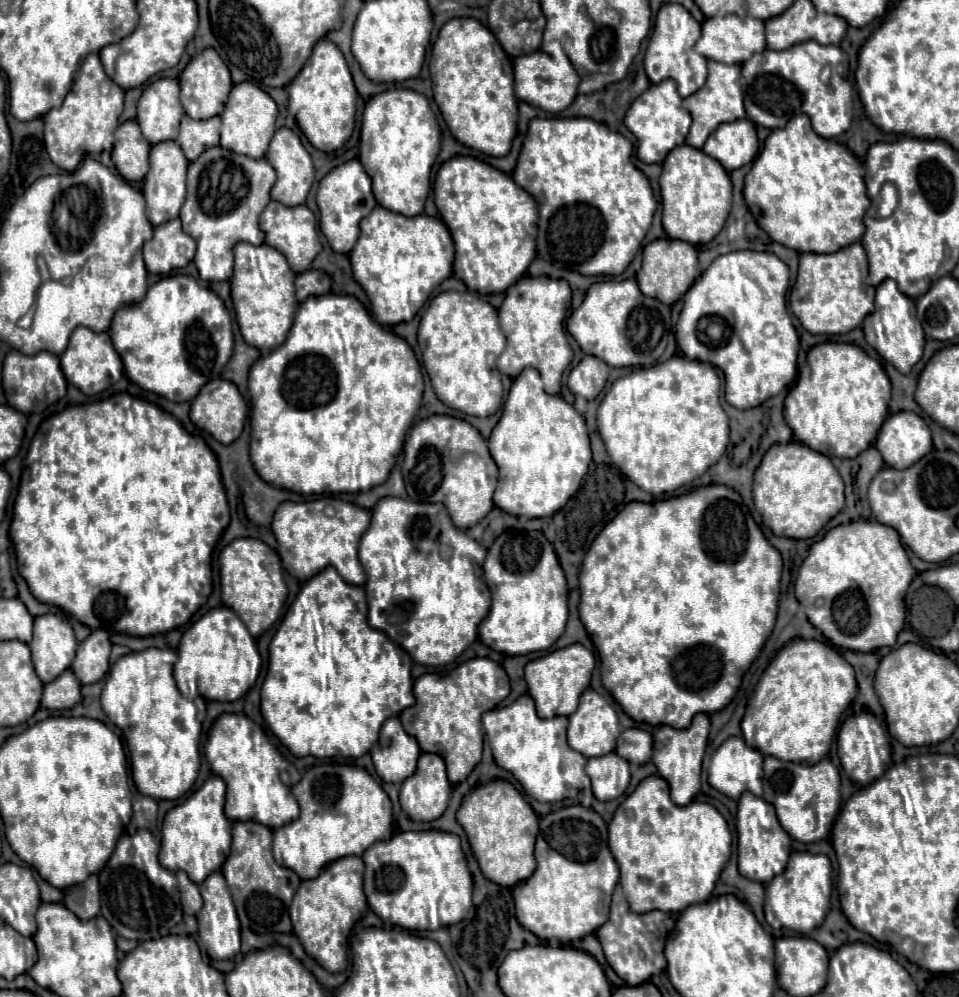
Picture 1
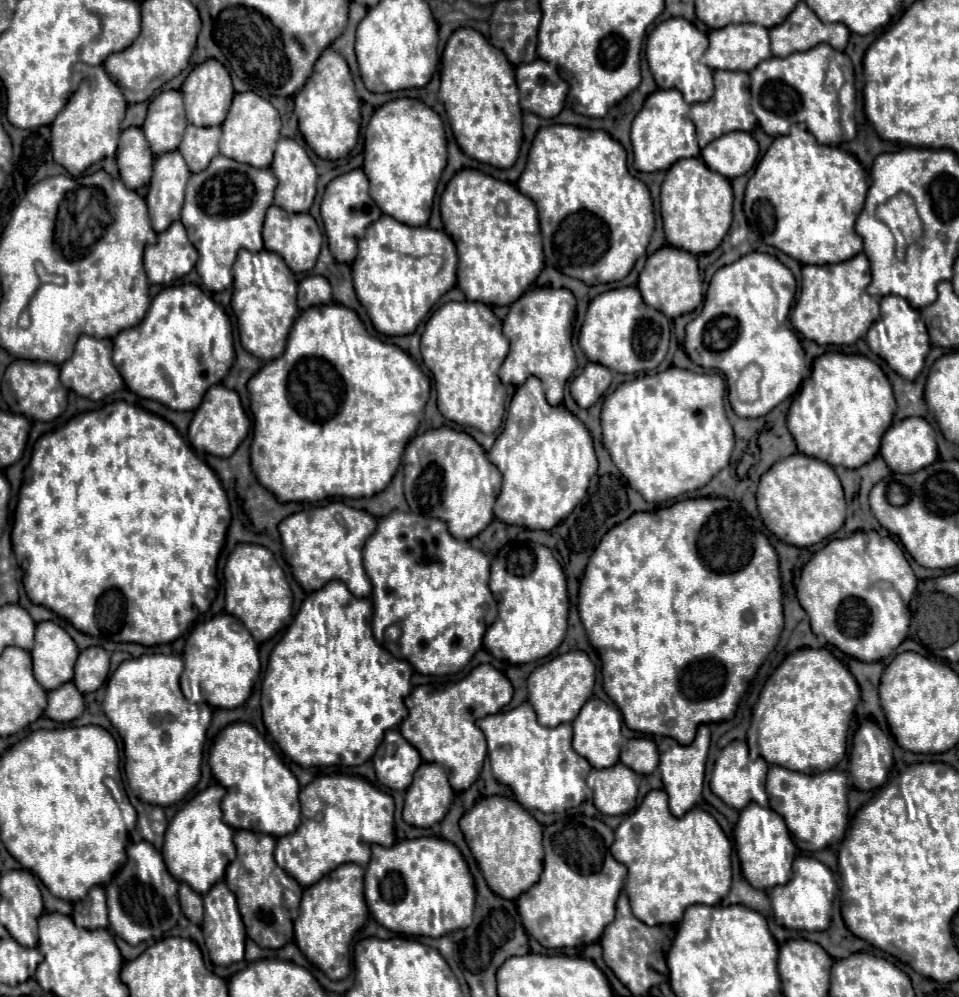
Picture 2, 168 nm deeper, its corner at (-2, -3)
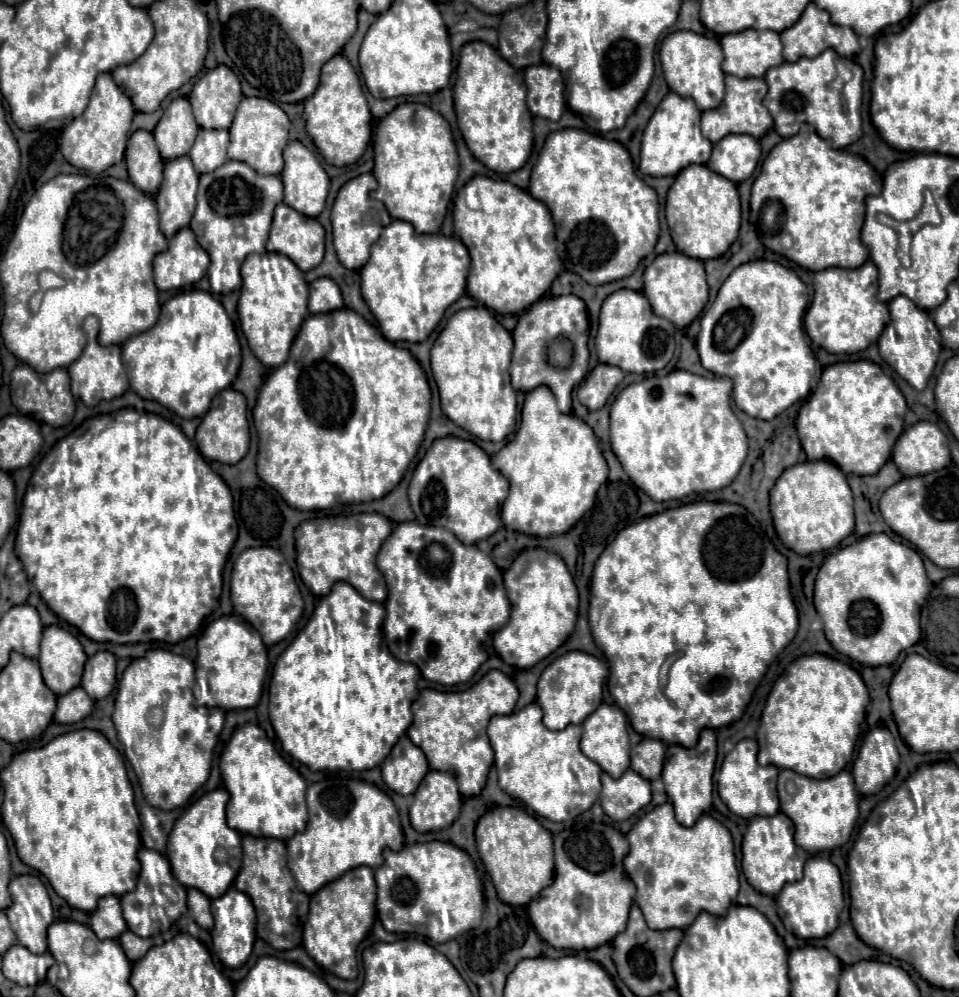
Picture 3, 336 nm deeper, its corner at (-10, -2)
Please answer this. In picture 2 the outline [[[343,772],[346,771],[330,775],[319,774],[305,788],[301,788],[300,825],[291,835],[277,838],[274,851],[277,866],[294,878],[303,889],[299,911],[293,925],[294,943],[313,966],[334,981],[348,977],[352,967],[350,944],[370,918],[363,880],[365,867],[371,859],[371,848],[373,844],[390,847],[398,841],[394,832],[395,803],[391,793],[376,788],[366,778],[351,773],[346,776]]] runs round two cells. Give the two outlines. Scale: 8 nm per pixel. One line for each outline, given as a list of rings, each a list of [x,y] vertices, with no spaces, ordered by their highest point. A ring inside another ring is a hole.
[[[346,771],[317,777],[301,788],[300,825],[291,835],[277,838],[274,851],[277,866],[294,878],[302,889],[316,884],[341,864],[367,867],[373,844],[390,847],[397,843],[394,829],[395,803],[388,790],[382,791],[366,778]]]
[[[346,863],[303,889],[299,911],[293,925],[295,945],[304,957],[330,980],[347,978],[352,967],[351,942],[370,918],[364,894],[365,867]]]

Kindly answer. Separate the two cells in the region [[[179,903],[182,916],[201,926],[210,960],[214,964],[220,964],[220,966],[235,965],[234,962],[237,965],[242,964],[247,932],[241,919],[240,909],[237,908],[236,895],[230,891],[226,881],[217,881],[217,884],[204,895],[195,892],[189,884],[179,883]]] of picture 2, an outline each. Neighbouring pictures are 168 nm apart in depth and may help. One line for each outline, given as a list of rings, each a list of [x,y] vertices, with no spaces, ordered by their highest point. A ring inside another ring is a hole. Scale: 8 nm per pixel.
[[[217,881],[217,884],[209,889],[207,894],[203,895],[204,917],[201,921],[201,930],[204,932],[206,948],[210,954],[210,960],[220,966],[242,964],[245,957],[245,942],[247,941],[247,932],[241,919],[240,909],[237,908],[236,895],[228,888],[226,881]]]
[[[179,883],[179,903],[182,916],[196,925],[201,925],[204,917],[203,895],[195,892],[189,884]]]

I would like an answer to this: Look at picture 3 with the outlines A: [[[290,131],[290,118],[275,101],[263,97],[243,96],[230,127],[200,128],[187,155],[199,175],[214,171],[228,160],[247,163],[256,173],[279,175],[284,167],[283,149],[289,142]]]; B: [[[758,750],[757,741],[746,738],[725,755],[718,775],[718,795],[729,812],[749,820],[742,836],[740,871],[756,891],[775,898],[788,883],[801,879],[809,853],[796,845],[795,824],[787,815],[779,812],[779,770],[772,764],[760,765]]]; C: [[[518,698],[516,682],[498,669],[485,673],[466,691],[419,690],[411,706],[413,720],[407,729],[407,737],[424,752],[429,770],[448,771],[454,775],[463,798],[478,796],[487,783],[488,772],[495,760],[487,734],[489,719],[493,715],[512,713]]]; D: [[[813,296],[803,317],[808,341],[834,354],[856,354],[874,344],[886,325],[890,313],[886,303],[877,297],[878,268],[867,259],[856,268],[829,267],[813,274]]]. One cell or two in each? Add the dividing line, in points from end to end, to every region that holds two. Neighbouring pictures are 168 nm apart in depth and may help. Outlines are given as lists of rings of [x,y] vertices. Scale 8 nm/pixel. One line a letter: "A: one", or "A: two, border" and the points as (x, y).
A: two, border (227, 129), (228, 146), (226, 154), (229, 159)
B: two, border (778, 812), (776, 811), (771, 815), (753, 815), (748, 819)
C: one
D: one

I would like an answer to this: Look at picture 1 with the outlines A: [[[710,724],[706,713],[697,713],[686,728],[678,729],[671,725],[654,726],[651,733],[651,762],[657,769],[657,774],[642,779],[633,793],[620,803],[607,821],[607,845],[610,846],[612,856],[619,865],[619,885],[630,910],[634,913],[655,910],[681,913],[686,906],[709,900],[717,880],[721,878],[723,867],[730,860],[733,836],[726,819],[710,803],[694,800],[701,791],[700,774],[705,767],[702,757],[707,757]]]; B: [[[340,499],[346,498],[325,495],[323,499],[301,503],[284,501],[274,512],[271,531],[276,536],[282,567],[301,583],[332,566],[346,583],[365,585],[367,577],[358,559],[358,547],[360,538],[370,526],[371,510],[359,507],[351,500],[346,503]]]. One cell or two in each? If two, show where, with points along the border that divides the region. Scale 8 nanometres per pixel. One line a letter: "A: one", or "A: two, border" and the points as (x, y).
A: two, border (657, 774), (668, 785), (669, 797), (676, 804), (687, 804), (693, 800)
B: one

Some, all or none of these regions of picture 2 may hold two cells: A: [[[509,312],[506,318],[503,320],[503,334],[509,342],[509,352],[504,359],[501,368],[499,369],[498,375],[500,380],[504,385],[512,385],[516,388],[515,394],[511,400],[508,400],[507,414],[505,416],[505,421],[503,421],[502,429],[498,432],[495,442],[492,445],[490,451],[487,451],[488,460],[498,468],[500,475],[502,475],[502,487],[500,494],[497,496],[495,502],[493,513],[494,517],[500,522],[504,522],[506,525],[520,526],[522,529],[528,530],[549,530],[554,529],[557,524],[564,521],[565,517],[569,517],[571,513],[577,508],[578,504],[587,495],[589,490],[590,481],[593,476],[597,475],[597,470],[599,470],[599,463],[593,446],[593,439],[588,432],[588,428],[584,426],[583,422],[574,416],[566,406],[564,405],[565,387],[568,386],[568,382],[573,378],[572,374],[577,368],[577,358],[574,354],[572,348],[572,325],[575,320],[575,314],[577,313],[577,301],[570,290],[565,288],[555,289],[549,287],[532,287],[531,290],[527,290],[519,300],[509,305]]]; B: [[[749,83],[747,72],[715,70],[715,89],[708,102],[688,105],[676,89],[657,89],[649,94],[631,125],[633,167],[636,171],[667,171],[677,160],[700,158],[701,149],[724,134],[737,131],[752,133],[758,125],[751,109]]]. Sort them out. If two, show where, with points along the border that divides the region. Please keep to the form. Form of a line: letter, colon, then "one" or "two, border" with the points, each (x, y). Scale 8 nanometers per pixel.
A: two, border (517, 387), (528, 377), (534, 375), (542, 384), (545, 399), (551, 405), (563, 404)
B: two, border (690, 105), (688, 116), (693, 124), (697, 143), (701, 148)

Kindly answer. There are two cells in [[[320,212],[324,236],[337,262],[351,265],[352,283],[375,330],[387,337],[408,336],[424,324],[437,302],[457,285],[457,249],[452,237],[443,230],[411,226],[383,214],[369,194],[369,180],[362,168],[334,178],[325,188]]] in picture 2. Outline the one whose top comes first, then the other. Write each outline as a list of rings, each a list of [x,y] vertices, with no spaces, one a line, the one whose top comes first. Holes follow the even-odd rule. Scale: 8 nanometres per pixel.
[[[362,168],[339,175],[325,189],[320,207],[324,236],[334,259],[351,265],[357,256],[359,240],[364,239],[368,225],[379,220],[383,213],[369,194],[369,180]]]
[[[383,214],[368,225],[351,264],[353,288],[375,330],[387,337],[408,336],[424,324],[437,302],[457,285],[457,249],[443,230],[411,226]]]

